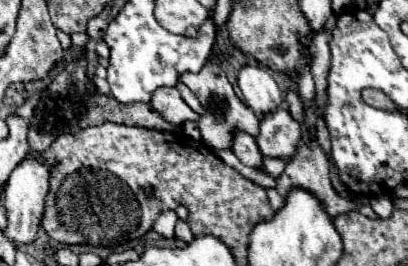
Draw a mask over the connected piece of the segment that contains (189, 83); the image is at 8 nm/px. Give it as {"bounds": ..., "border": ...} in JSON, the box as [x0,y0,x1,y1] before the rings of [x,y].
{"bounds":[179,62,259,150],"border":[[[207,62],[197,74],[189,74],[185,72],[179,78],[189,90],[193,90],[197,94],[197,98],[201,100],[201,104],[205,106],[207,114],[199,118],[199,130],[201,130],[201,142],[207,144],[213,150],[221,150],[221,148],[231,148],[231,134],[233,130],[245,130],[251,136],[257,136],[257,128],[259,128],[259,118],[253,116],[253,112],[241,104],[241,100],[235,96],[233,86],[227,82],[225,72],[213,64]]]}

